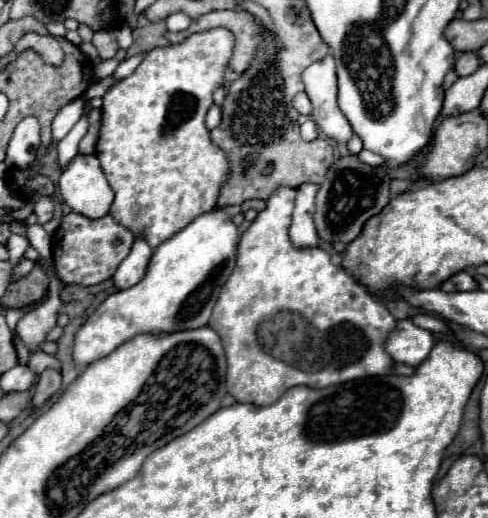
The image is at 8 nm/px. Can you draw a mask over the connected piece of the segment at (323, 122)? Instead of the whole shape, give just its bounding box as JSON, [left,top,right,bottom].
[302,55,354,143]

